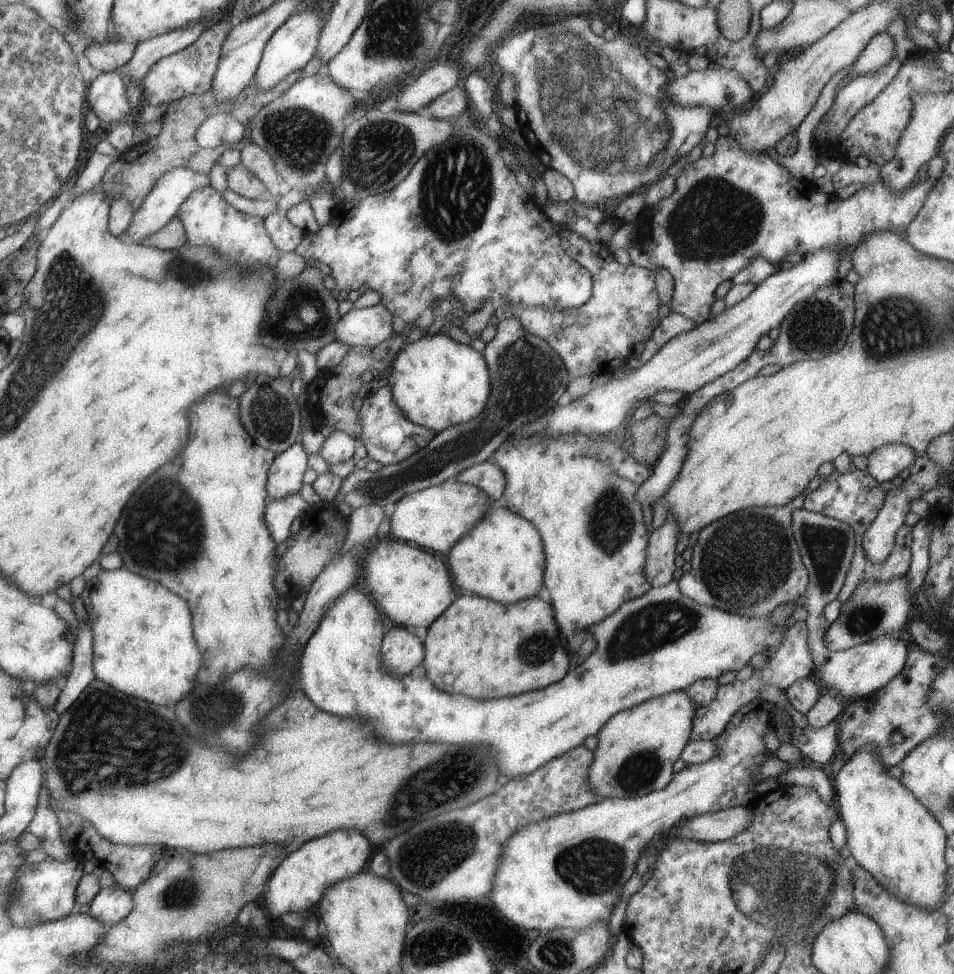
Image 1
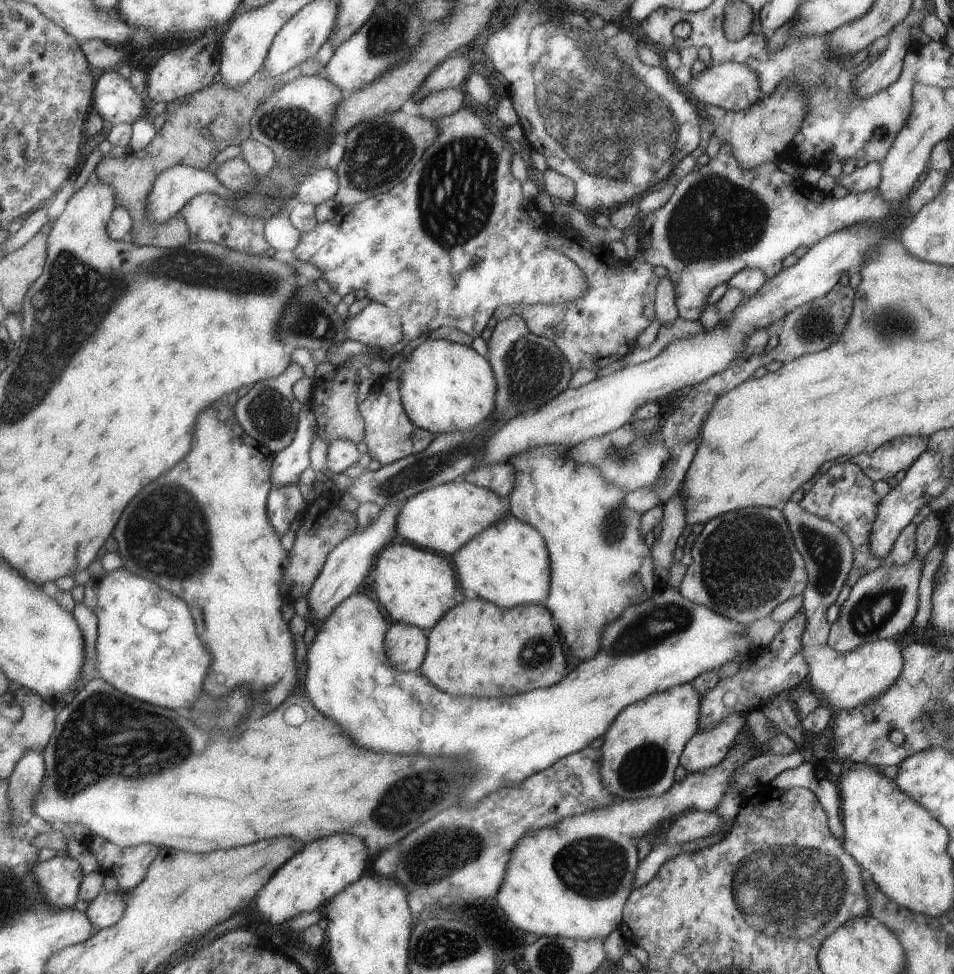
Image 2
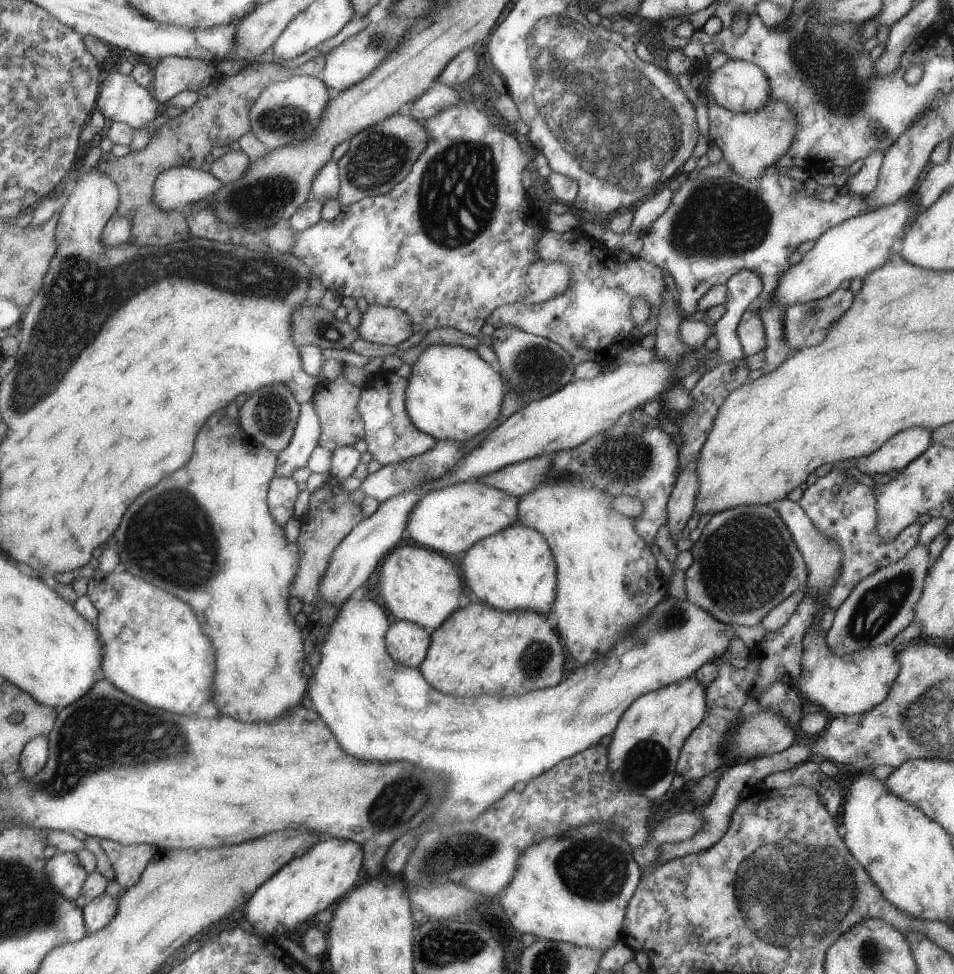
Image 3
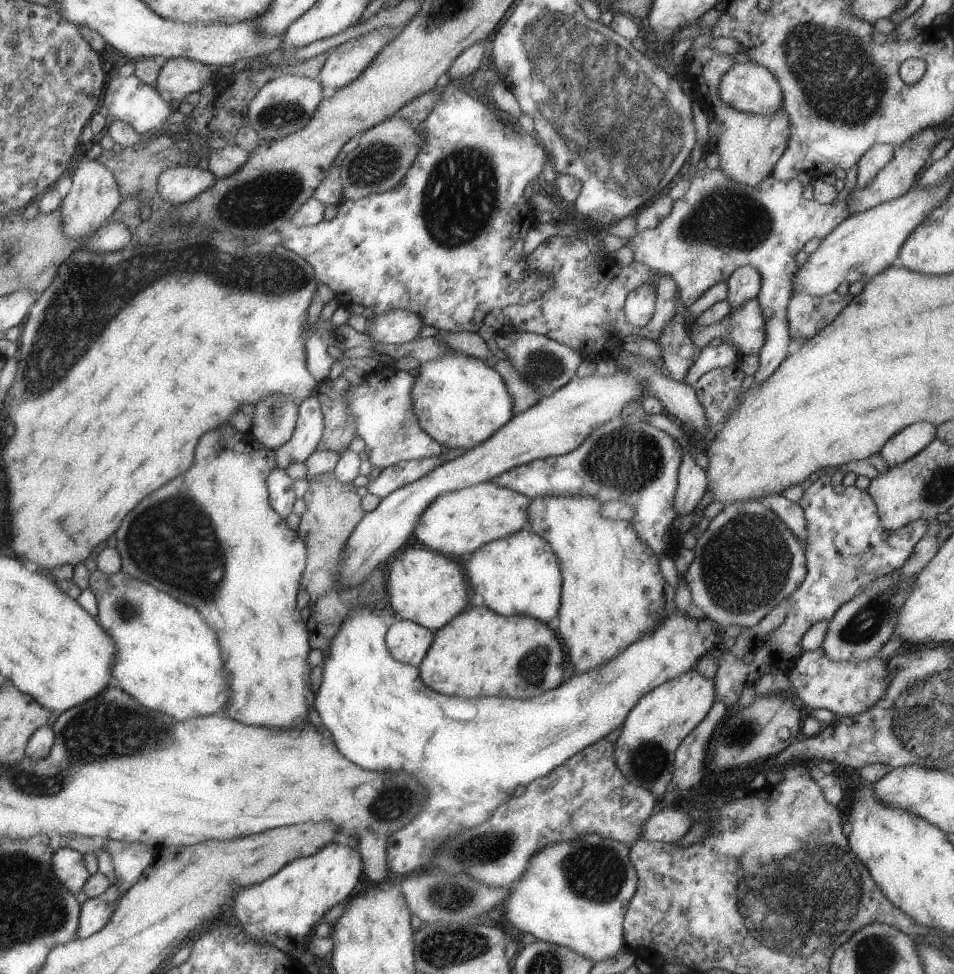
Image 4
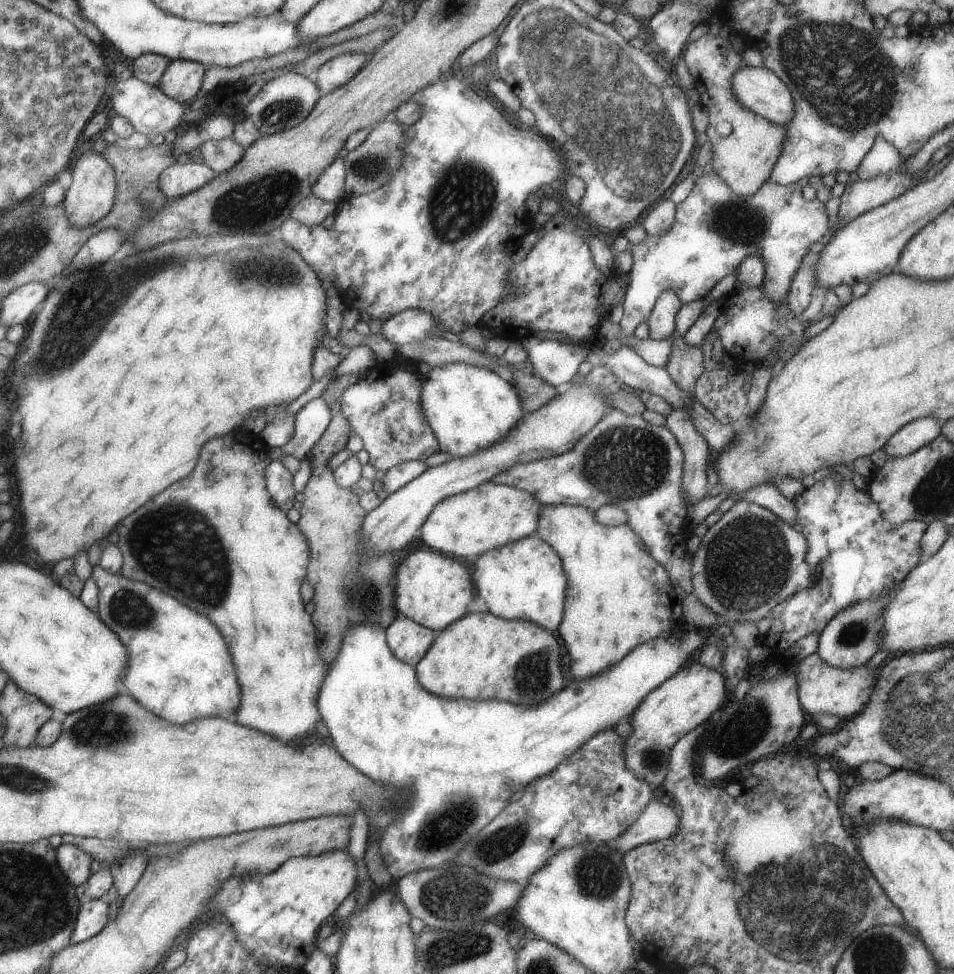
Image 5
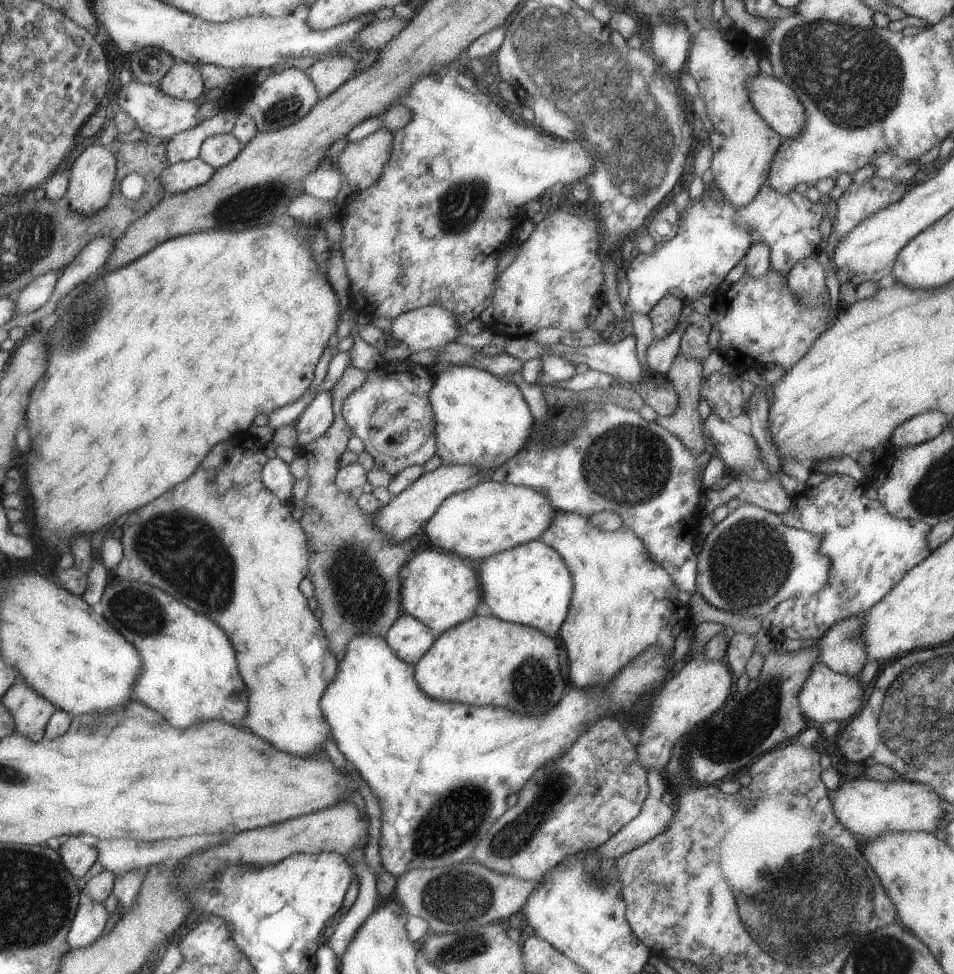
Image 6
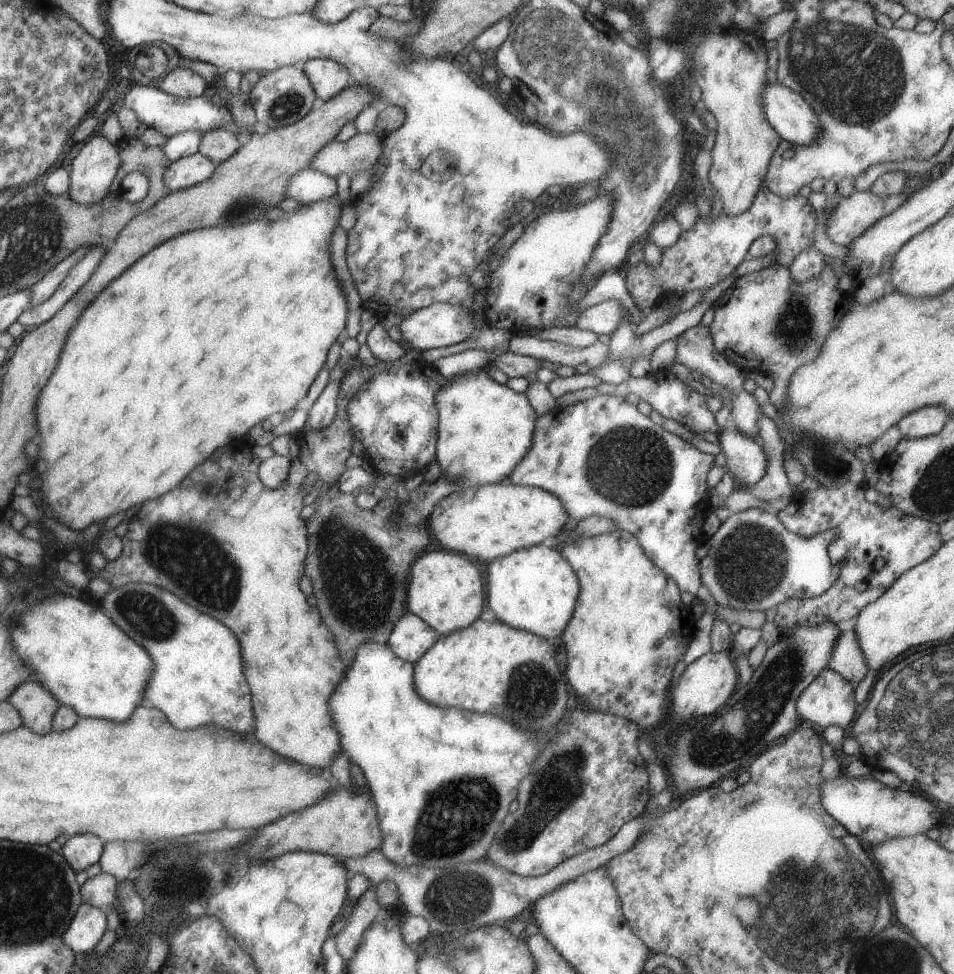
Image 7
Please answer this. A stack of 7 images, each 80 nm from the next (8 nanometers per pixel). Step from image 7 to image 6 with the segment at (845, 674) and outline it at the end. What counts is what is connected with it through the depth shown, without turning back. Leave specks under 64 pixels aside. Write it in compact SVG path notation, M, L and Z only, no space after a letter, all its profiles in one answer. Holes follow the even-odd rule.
M861 613L835 621L818 639L818 660L833 672L859 675L869 661Z

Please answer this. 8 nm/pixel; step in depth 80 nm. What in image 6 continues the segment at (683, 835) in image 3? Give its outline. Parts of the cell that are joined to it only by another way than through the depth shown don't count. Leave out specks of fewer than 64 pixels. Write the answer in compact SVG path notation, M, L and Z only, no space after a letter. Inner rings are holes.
M647 771L647 798L639 814L623 825L594 851L603 858L618 859L622 854L661 834L671 822L674 812L661 801L661 794L668 791L663 774Z

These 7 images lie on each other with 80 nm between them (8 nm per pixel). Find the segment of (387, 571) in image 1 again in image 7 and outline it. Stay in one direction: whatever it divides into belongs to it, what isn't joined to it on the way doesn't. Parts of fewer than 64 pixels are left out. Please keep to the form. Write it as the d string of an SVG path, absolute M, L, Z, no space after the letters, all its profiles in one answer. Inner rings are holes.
M431 550L421 553L408 568L406 610L423 620L440 636L445 636L454 630L464 629L475 619L479 619L483 610L483 580L481 580L477 566L473 566L471 561L469 557L449 550Z

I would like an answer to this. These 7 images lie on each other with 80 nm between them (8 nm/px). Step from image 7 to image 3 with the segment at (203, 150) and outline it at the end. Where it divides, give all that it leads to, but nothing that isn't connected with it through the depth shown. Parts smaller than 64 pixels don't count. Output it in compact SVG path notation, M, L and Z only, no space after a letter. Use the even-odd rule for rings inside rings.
M230 149L217 150L210 161L210 173L225 185L239 180L251 163L243 151Z

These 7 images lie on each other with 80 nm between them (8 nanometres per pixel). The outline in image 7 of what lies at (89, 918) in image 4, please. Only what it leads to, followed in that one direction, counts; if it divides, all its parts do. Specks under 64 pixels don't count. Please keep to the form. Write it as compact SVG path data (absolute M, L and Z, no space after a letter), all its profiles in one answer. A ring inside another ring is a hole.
M82 902L62 934L63 942L77 955L89 953L107 928L105 922L100 908Z

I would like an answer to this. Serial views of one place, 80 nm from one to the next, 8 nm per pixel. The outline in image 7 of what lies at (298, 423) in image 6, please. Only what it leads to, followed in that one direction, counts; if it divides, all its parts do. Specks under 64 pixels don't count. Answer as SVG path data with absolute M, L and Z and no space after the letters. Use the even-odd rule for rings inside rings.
M340 380L338 382L328 382L325 385L316 400L312 402L301 430L313 429L318 431L327 428L331 424L337 412L336 400L339 383L341 383Z

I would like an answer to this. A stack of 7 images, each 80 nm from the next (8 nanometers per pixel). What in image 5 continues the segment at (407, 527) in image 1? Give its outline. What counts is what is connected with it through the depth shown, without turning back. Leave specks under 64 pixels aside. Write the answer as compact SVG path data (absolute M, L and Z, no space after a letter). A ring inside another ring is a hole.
M489 480L440 500L418 528L417 535L425 546L437 552L458 560L471 560L486 550L533 533L537 526L539 505L528 492L496 485Z

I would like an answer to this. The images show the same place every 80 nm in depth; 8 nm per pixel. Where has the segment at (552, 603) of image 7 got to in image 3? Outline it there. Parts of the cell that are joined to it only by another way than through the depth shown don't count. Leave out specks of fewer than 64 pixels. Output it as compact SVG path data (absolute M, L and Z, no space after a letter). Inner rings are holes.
M515 522L475 541L458 558L461 558L459 569L465 586L480 601L505 612L529 609L550 616L556 566L545 537L536 530Z

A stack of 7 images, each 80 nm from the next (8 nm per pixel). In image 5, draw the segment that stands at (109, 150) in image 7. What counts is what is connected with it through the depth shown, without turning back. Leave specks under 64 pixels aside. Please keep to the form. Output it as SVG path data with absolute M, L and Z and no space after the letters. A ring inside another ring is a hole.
M85 150L75 161L72 170L72 183L64 192L61 202L67 220L78 229L95 224L100 216L106 215L112 209L115 202L115 191L116 180L111 165L101 154Z

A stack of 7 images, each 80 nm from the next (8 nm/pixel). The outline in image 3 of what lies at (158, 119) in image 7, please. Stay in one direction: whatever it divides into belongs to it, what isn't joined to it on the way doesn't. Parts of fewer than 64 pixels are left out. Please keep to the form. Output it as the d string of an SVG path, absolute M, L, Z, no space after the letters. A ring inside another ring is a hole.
M109 72L100 82L95 108L112 123L125 123L135 130L137 127L146 125L146 122L155 118L164 109L152 97L150 90L150 88L140 87L130 74Z

